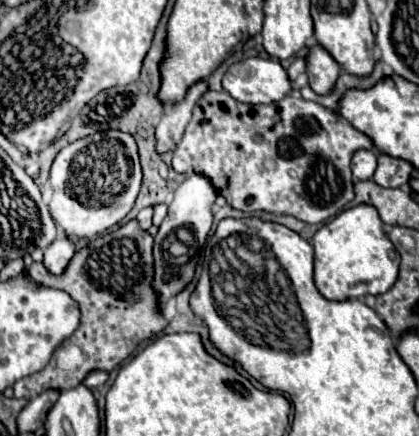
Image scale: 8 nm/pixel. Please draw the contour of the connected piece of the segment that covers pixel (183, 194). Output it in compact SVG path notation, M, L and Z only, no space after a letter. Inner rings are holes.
M191 171L175 189L175 199L169 205L169 213L163 219L159 233L155 235L155 251L159 251L161 241L179 227L191 227L197 241L203 245L211 229L211 207L215 199L217 193L213 191L213 183L209 183L205 175L197 175L195 171Z

